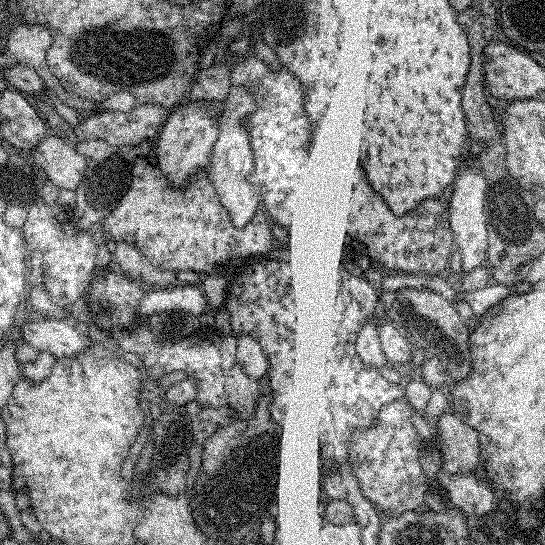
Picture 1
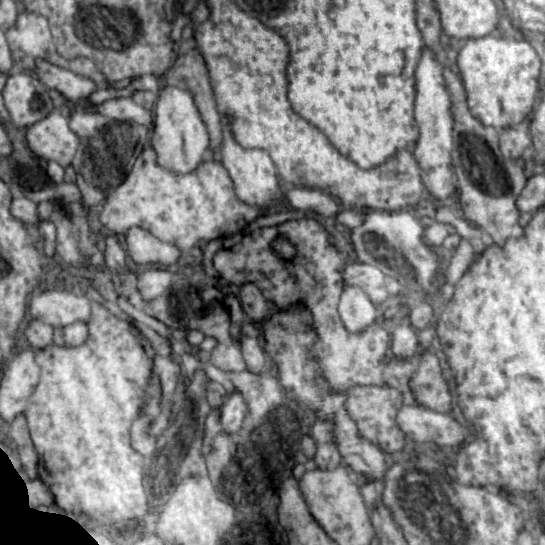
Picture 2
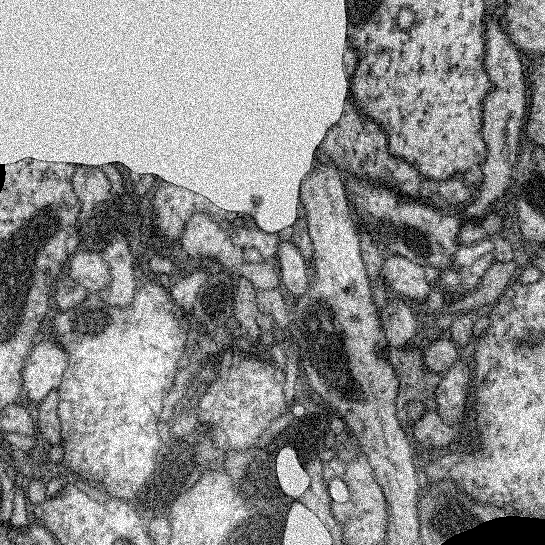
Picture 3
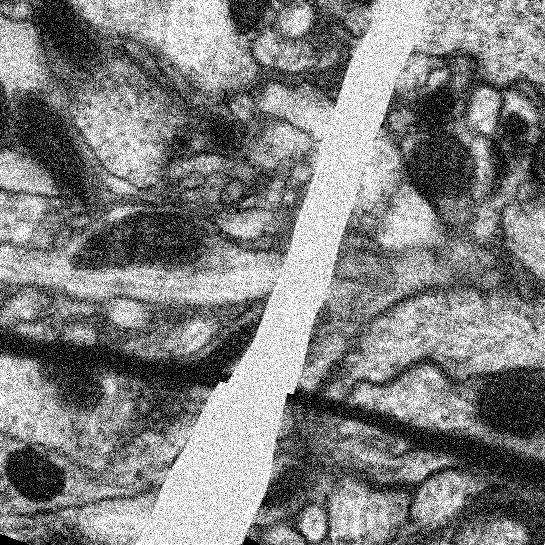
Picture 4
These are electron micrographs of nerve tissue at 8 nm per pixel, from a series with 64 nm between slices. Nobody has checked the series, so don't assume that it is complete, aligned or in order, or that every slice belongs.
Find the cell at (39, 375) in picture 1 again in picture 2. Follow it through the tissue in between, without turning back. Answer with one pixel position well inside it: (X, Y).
(76, 334)

